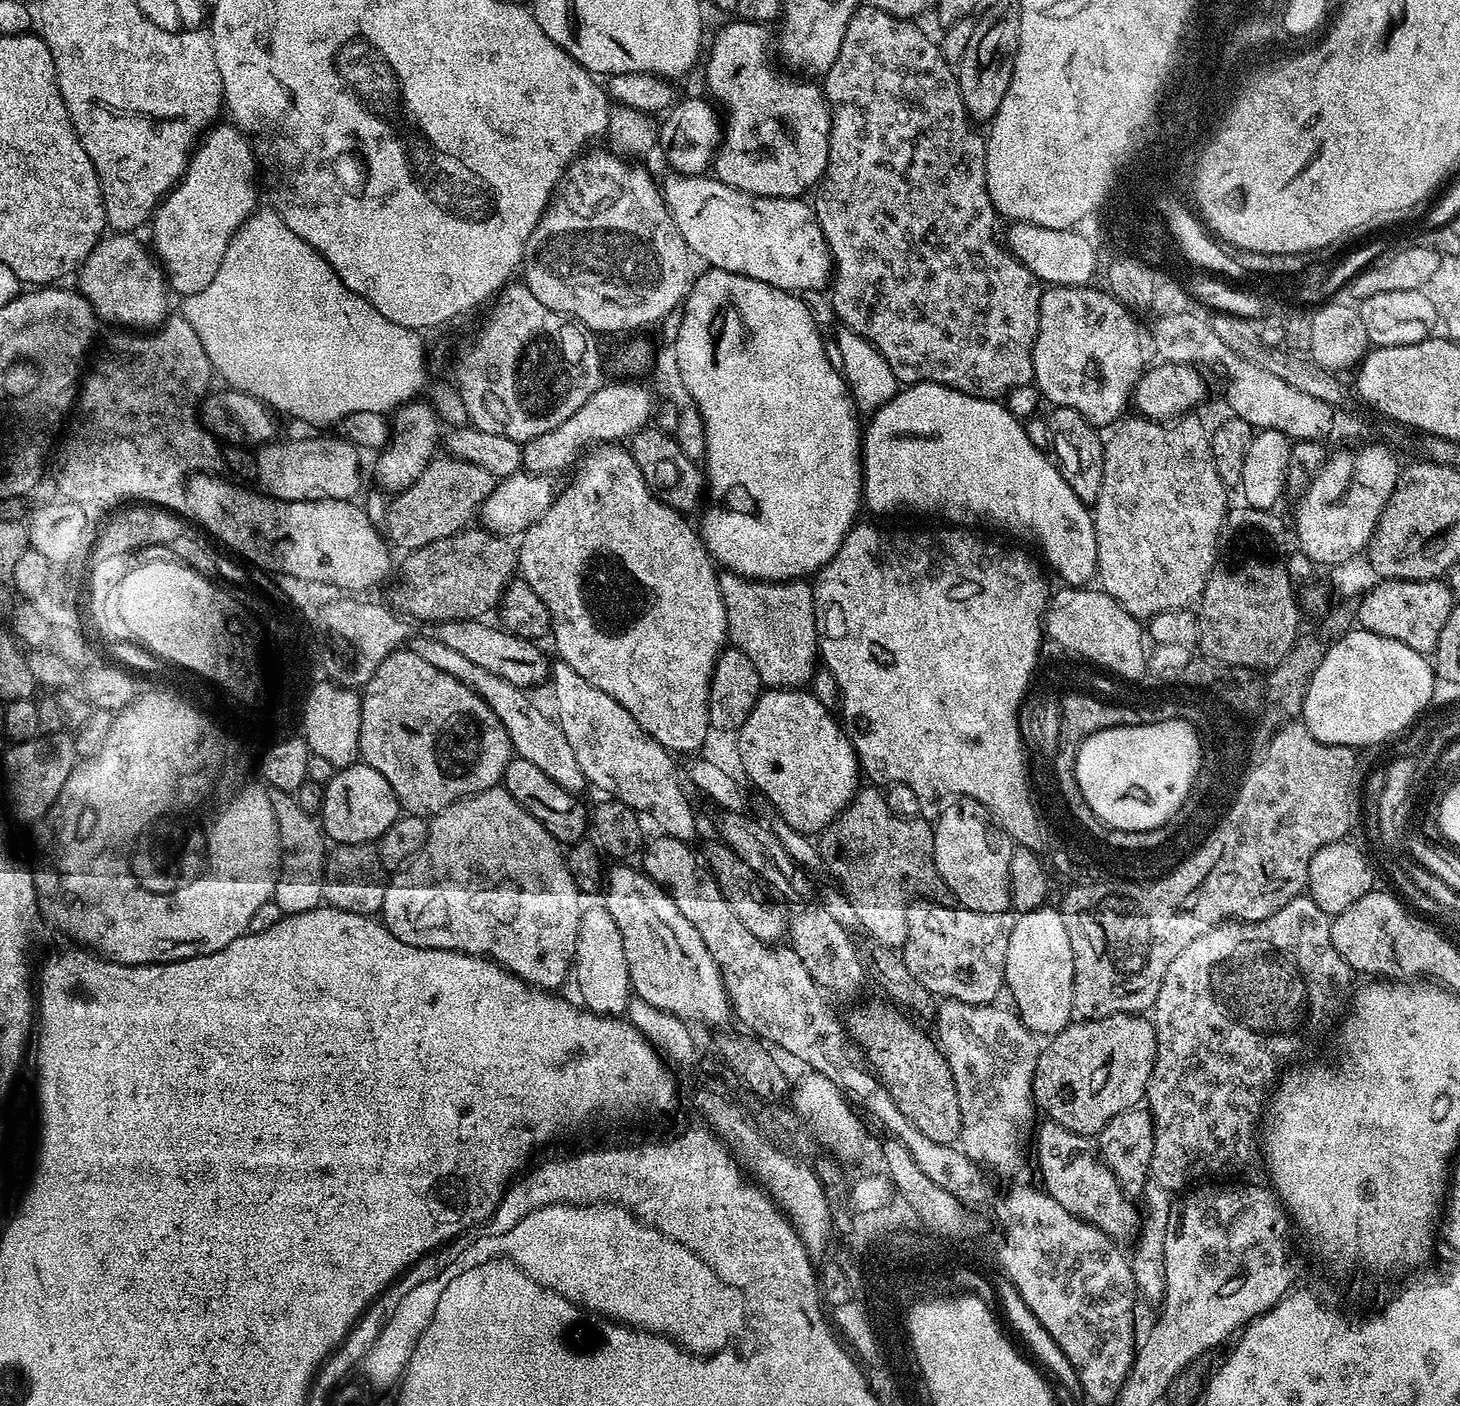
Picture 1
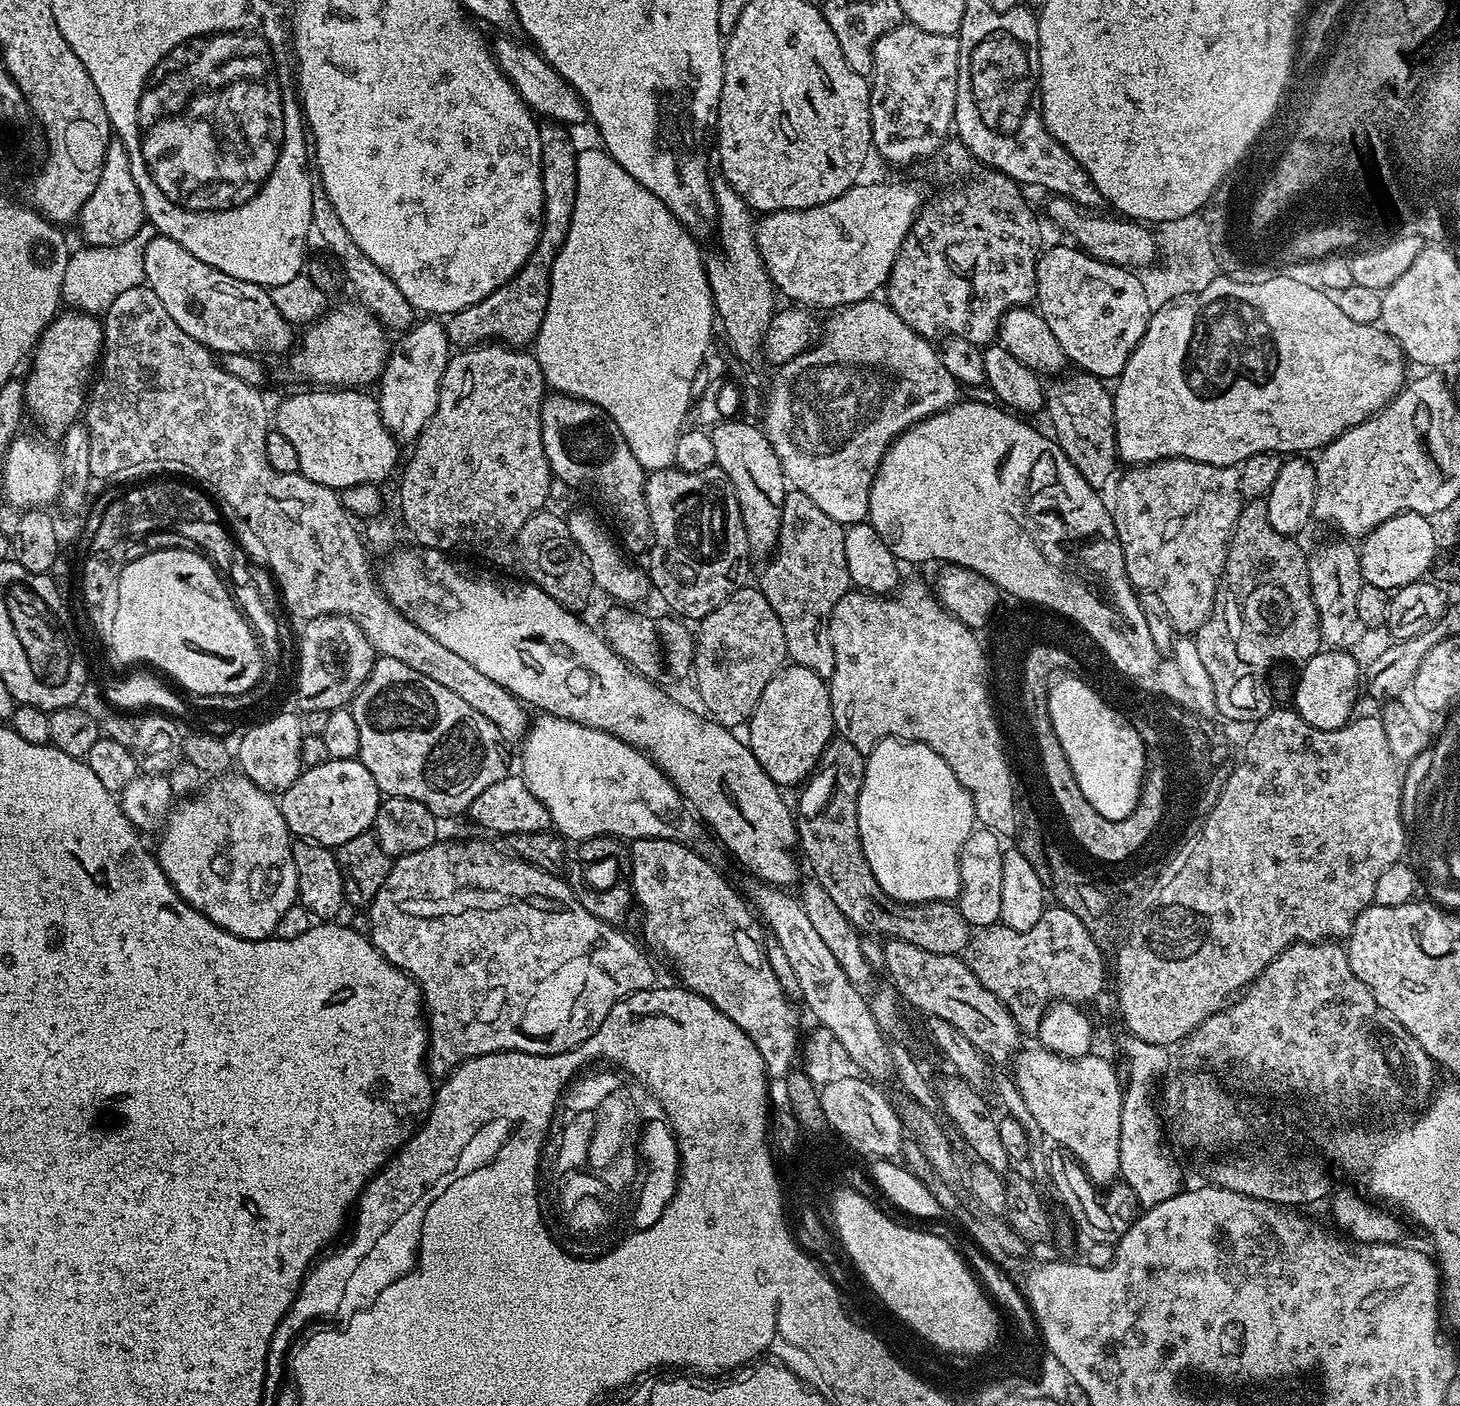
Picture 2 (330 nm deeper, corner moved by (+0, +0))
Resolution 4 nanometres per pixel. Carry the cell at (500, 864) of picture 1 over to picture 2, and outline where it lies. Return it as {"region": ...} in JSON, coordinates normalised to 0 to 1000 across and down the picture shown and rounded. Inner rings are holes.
{"region":[[[321,597],[318,600],[299,599],[292,605],[275,609],[269,614],[262,633],[259,633],[253,644],[255,649],[253,650],[252,654],[255,656],[253,668],[255,673],[268,686],[279,691],[288,701],[293,730],[292,759],[294,766],[296,767],[303,766],[318,754],[339,748],[362,748],[369,751],[379,751],[389,748],[399,741],[401,741],[401,738],[404,738],[404,735],[407,735],[407,733],[412,730],[415,721],[418,721],[418,718],[421,718],[421,716],[425,711],[428,711],[435,706],[447,703],[450,699],[449,691],[444,683],[445,678],[438,671],[436,672],[432,666],[427,666],[423,658],[416,657],[415,655],[410,654],[407,650],[404,650],[403,647],[400,647],[395,635],[388,625],[368,619],[359,612],[355,612],[350,607],[343,606],[336,603],[332,597]]]}

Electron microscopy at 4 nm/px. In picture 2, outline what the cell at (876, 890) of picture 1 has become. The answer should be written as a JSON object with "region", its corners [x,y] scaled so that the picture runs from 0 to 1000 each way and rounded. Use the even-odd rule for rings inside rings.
{"region":[[[571,525],[564,532],[559,543],[559,548],[553,553],[547,561],[548,578],[545,578],[545,597],[547,605],[553,611],[556,617],[555,622],[568,636],[568,639],[574,644],[574,647],[579,650],[579,653],[590,664],[597,664],[601,667],[610,667],[623,670],[632,676],[637,676],[637,679],[648,679],[658,680],[664,668],[664,659],[662,653],[659,653],[657,645],[654,642],[643,640],[639,643],[616,643],[609,640],[608,636],[601,630],[599,622],[592,610],[590,599],[588,593],[588,568],[589,560],[592,555],[592,536],[588,535],[582,528],[577,525]]]}

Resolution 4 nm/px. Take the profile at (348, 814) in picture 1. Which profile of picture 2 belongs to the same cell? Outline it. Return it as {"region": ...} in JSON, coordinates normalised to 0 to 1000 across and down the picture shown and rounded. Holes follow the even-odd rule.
{"region":[[[245,539],[225,541],[221,545],[208,546],[201,559],[191,564],[190,571],[201,595],[229,605],[234,602],[234,599],[245,596],[245,593],[257,587],[261,568],[262,564],[256,556],[256,550],[253,550]]]}

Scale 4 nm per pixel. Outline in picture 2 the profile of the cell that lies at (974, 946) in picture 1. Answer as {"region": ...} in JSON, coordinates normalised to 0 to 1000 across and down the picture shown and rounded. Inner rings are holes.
{"region":[[[718,644],[711,656],[702,663],[683,656],[679,660],[666,662],[660,674],[660,686],[689,716],[702,738],[710,736],[718,715],[729,712],[742,716],[745,711],[750,708],[751,711],[755,706],[753,681],[745,667],[745,661],[741,661],[737,652],[732,647]]]}

